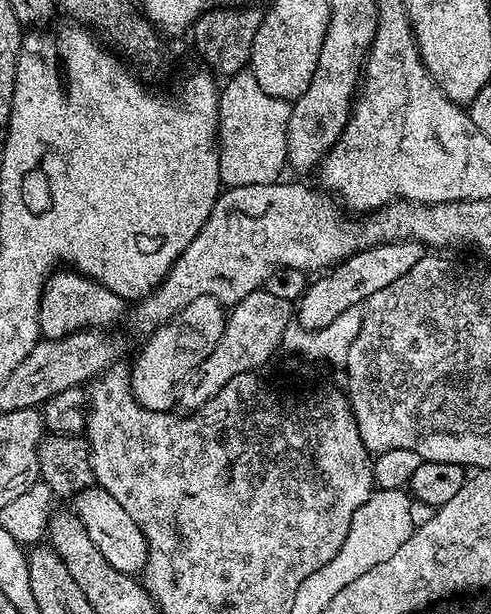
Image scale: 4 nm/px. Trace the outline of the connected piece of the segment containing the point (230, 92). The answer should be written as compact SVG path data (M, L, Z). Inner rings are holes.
M235 73L221 86L218 95L218 162L223 186L273 185L287 168L286 132L291 102L268 95L253 73Z

